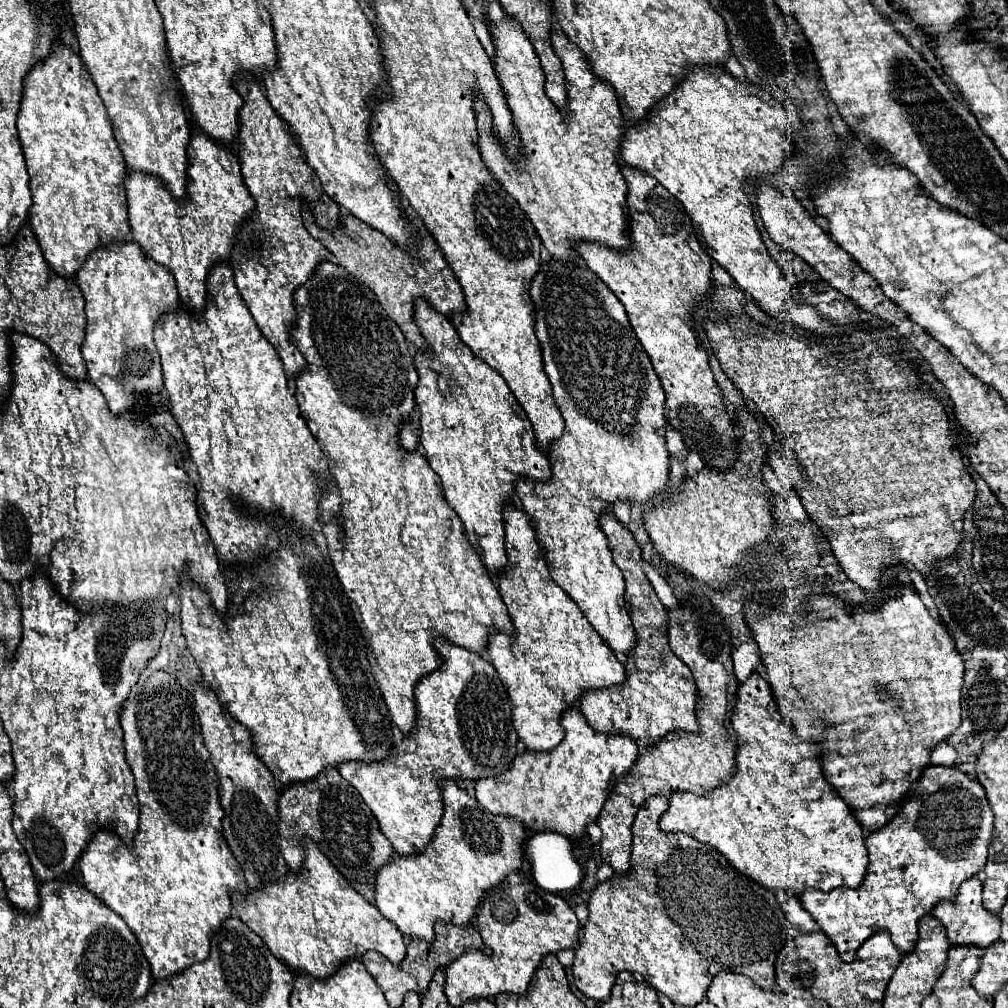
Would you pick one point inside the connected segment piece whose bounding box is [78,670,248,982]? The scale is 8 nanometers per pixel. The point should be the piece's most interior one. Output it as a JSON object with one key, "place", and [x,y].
{"place":[173,885]}

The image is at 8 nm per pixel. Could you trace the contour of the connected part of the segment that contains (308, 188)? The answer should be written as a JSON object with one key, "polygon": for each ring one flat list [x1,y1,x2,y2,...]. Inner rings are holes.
{"polygon":[[238,72,232,82,244,100,244,106,240,110,238,156,242,164,242,178,256,202,256,210,250,222,244,224,242,242,236,246,230,264,234,270,236,286,248,310,252,312,266,340,276,348,284,364,286,380,288,384,292,384,296,376,300,376,300,372,306,372,304,356,290,342,290,332,292,328,296,328,300,318,296,310,298,304,294,302,294,292,312,278,316,266,332,258,332,254,306,230,302,208,308,206,316,224,322,230,332,232,334,228,340,228,340,206,322,190,318,176,306,164,294,136,290,136,290,130,262,94,260,82,254,80,254,76,248,72],[252,236,260,238,262,248,260,252,244,256,246,242,250,242]]}

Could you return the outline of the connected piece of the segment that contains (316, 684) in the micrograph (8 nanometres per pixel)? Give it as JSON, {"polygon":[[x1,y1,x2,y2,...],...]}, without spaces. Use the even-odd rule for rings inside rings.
{"polygon":[[290,534,288,538,284,538,284,546,276,554,266,556,266,560,260,562,258,568,228,568,226,570,226,584,228,584,228,590,232,594,232,604,228,606,226,620,222,620,210,608,208,594,202,592,194,582,190,582,188,576,184,576,182,590,180,590,180,598,182,598,182,614,180,614,182,616,182,632,184,632,184,638,186,638,188,650,194,656,204,680,214,690,220,704,224,704,224,710,236,722,240,722,244,728,248,728,252,732,252,752,260,760,264,760,264,764,272,772,274,780,282,788,290,788,292,784,304,784,304,782,316,780,326,768,338,768,340,764,344,764,348,760,382,762,384,758,388,758,390,752,392,752,392,746,394,746,390,712,388,712,388,708,384,704,384,698,382,698,380,690,376,688,374,678,372,678,368,658,366,658,364,638,362,638,360,630,356,628,356,622,354,622,354,616,352,616,352,610,350,610,350,600,348,600,348,596,346,596,346,592,344,592,332,564,320,552,320,546,316,544,316,540,312,540,310,536,302,538,302,536]]}

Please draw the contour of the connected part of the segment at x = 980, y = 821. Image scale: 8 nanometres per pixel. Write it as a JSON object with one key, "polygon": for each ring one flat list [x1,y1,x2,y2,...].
{"polygon":[[932,764,920,782,924,788,906,800,898,816,866,838,870,864,860,888,842,886,832,892,804,890,800,894,800,904,832,940,844,962,852,962,856,950,880,930,890,932,902,954,912,952,918,942,918,922,932,914,938,902,954,902,958,886,986,866,994,826,984,788,958,768]]}

